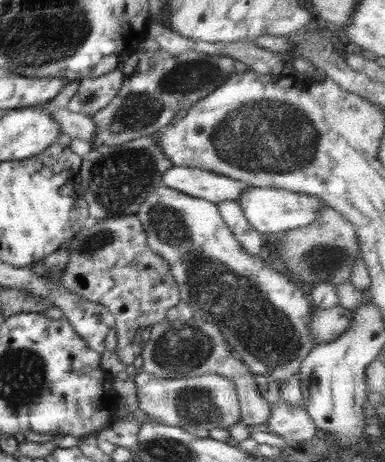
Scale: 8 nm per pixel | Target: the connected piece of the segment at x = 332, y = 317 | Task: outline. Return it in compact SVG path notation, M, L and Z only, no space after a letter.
M340 305L332 308L314 307L309 328L316 345L337 340L350 327L351 310Z

